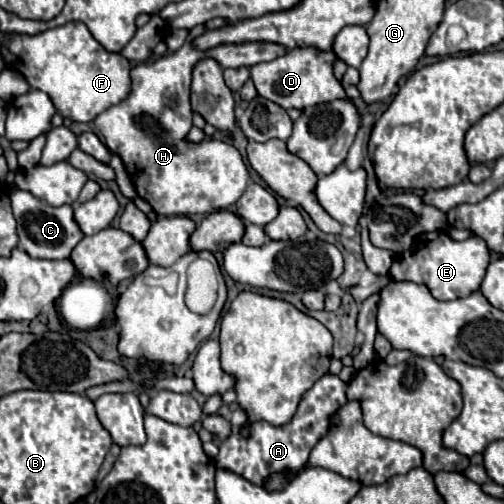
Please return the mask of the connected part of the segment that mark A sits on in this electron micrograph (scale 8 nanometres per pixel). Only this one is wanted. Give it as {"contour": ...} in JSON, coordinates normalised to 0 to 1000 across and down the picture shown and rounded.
{"contour":[[[669,744],[637,748],[597,792],[589,819],[569,843],[546,847],[530,835],[506,835],[494,847],[494,867],[482,867],[470,851],[435,879],[435,903],[427,923],[435,931],[462,935],[506,962],[526,962],[542,938],[562,938],[569,954],[577,954],[597,931],[605,931],[613,915],[613,899],[645,867],[657,851],[657,823],[669,819],[685,800],[688,762],[681,760]]]}

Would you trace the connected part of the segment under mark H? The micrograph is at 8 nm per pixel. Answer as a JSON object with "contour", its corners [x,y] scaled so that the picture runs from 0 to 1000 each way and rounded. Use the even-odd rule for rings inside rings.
{"contour":[[[387,50],[359,97],[315,113],[300,129],[268,129],[260,137],[260,181],[252,196],[216,212],[185,240],[220,304],[232,304],[244,315],[276,391],[284,391],[312,427],[403,427],[423,415],[454,411],[482,387],[494,363],[490,331],[462,288],[427,280],[427,292],[391,292],[367,280],[367,268],[379,256],[375,173],[383,129],[407,113],[423,113],[442,137],[478,129],[498,133],[569,105],[565,93],[522,81],[435,89],[415,101],[395,101],[383,81],[399,65],[407,65],[407,50]]]}

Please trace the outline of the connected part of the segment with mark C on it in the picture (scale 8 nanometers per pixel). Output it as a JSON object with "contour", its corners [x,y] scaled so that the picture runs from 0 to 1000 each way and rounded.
{"contour":[[[18,339],[12,361],[18,371],[18,391],[26,407],[26,423],[34,435],[34,466],[38,466],[38,490],[73,514],[133,514],[145,498],[145,490],[169,470],[145,431],[141,407],[105,411],[93,399],[81,399],[65,391],[62,383],[50,383],[46,375],[28,371],[30,343]]]}

